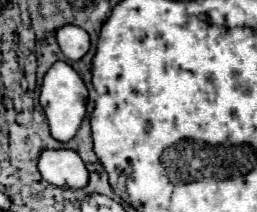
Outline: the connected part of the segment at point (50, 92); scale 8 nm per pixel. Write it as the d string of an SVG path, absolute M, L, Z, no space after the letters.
M54 62L42 80L40 106L44 108L50 132L56 140L70 140L76 134L76 130L80 128L80 122L86 114L86 98L88 98L88 90L86 90L82 78L76 74L76 70L66 62Z

